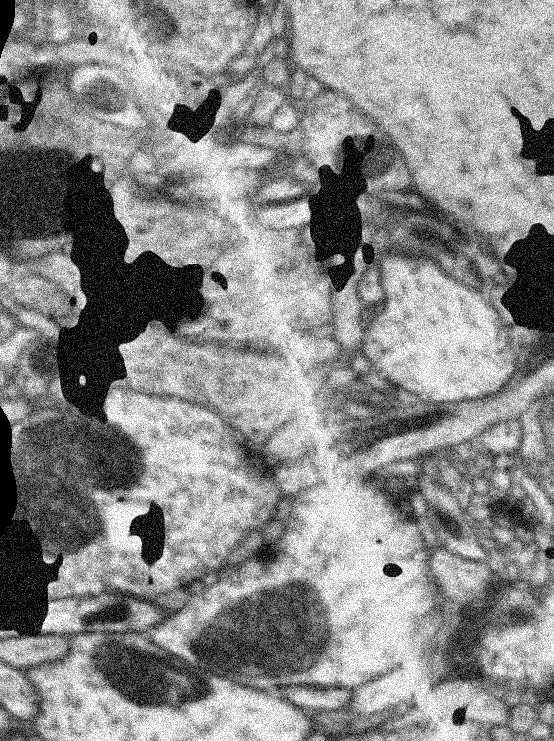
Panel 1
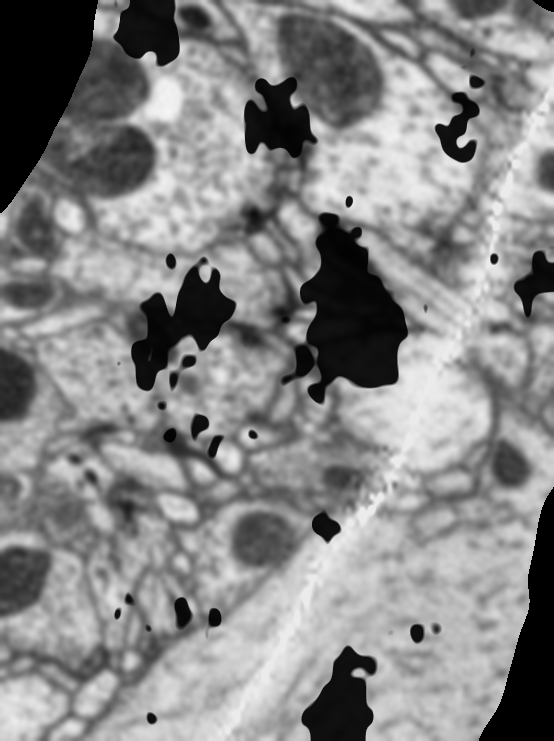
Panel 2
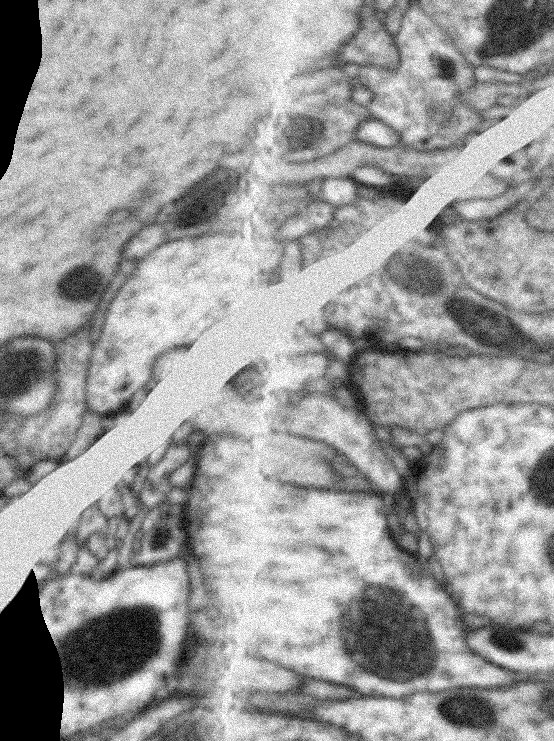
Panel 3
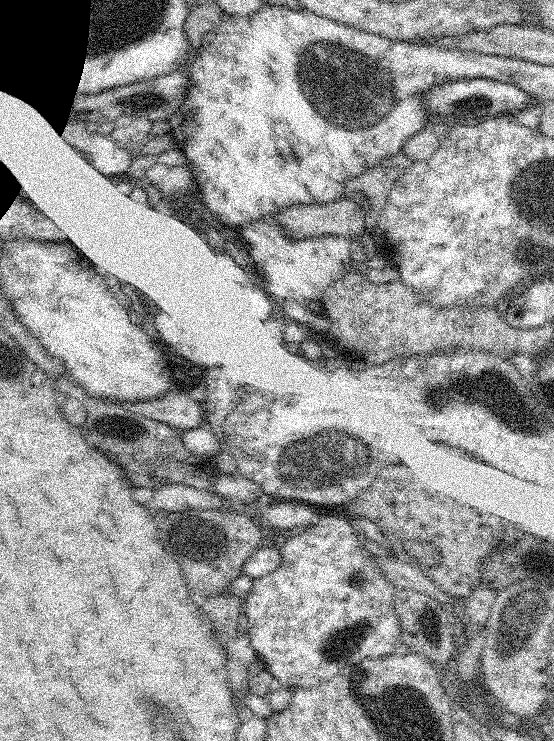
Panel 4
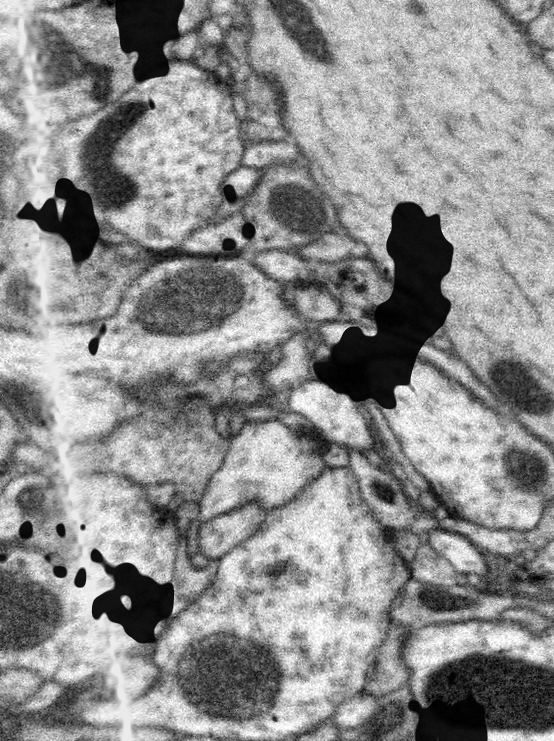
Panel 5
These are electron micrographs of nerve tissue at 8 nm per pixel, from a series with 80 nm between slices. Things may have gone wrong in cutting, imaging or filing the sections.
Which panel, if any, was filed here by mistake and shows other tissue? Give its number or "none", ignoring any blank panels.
none

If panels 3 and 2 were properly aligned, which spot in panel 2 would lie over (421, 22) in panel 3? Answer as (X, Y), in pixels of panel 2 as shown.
(108, 621)

